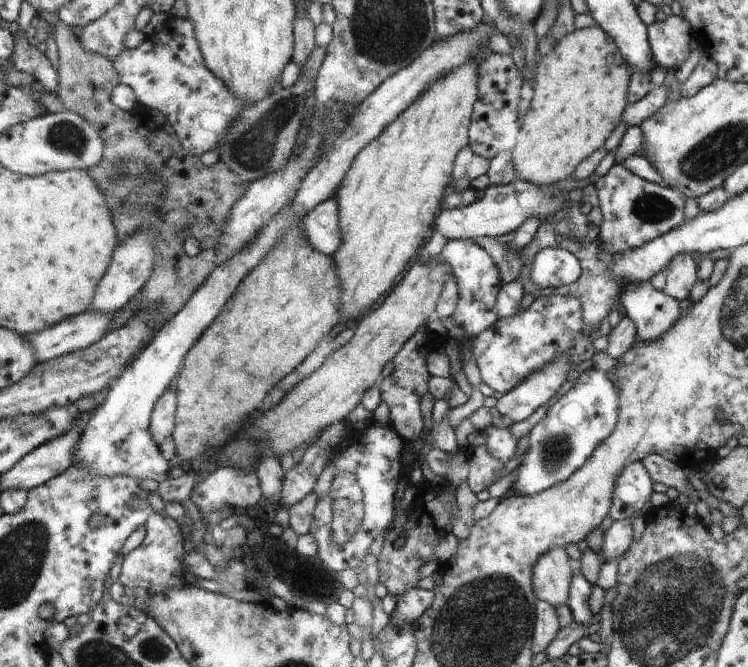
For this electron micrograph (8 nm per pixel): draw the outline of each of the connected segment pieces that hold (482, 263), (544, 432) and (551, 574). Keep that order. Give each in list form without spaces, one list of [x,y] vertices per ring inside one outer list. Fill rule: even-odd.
[[[472,240],[448,241],[439,258],[451,269],[459,289],[457,308],[452,318],[464,329],[466,340],[472,346],[477,335],[491,329],[499,321],[498,295],[502,289],[502,276],[491,256]]]
[[[589,368],[587,370],[584,370],[584,372],[581,372],[580,376],[576,378],[576,381],[574,382],[574,387],[562,396],[554,406],[550,407],[548,410],[546,416],[532,428],[532,431],[527,435],[528,436],[528,450],[526,453],[526,458],[522,462],[522,464],[518,467],[518,475],[516,476],[516,479],[514,480],[512,486],[510,489],[515,490],[515,496],[524,496],[524,495],[534,495],[543,493],[544,490],[551,489],[553,485],[559,485],[560,482],[567,481],[569,477],[573,473],[575,473],[576,470],[579,470],[587,461],[588,458],[591,457],[591,455],[594,453],[594,451],[599,447],[599,445],[615,430],[617,421],[618,421],[618,408],[619,408],[619,395],[617,394],[618,390],[614,389],[613,382],[611,382],[609,379],[607,379],[604,371],[598,371],[594,368]]]
[[[564,547],[545,553],[532,570],[531,586],[536,598],[548,602],[552,607],[567,605],[570,597],[574,562]]]

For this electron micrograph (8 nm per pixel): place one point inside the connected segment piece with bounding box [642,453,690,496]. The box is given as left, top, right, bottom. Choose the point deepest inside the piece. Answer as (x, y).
(659, 469)

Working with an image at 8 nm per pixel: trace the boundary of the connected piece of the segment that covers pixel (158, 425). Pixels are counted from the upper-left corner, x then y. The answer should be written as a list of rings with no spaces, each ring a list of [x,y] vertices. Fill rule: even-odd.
[[[166,392],[159,399],[151,415],[150,434],[153,442],[160,446],[168,437],[172,437],[175,430],[175,411],[177,399],[174,393]]]

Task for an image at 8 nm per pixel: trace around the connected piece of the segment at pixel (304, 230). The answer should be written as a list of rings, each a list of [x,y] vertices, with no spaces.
[[[331,197],[307,215],[300,223],[301,235],[305,241],[321,254],[333,256],[343,245],[340,226],[340,207]]]

